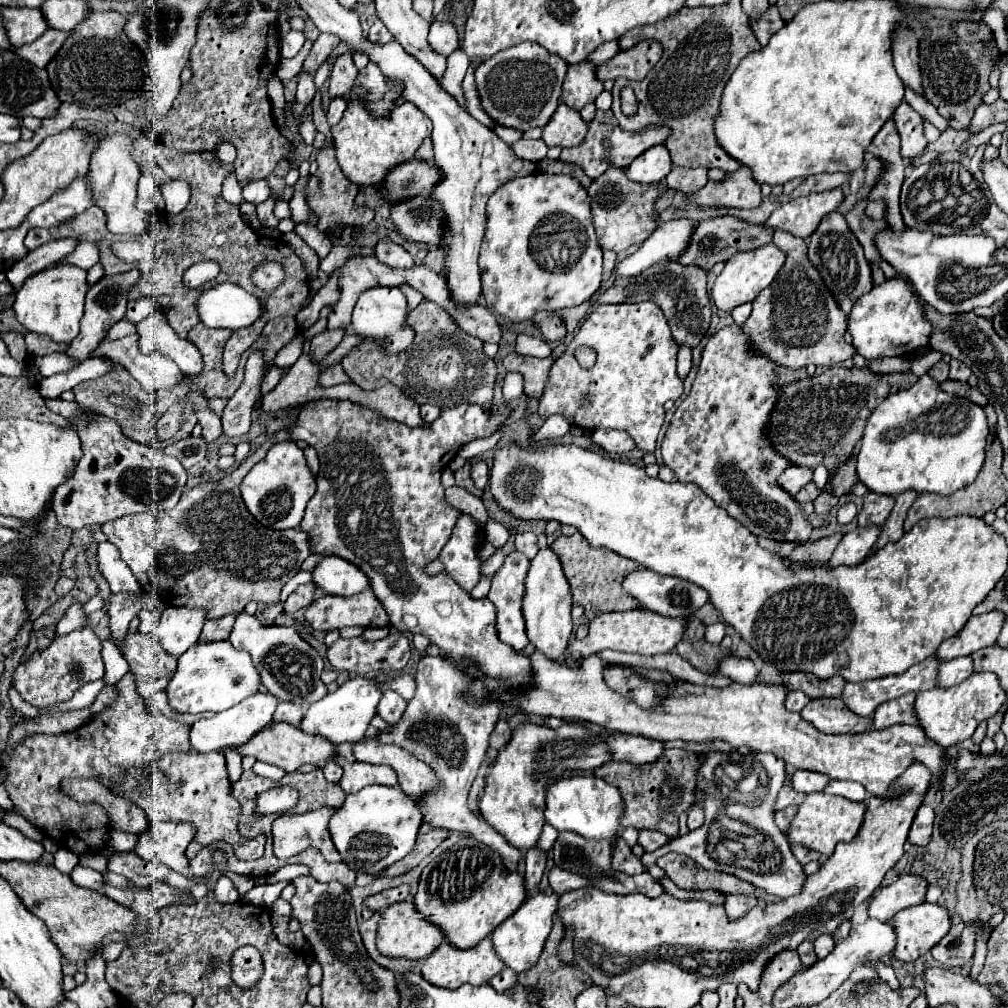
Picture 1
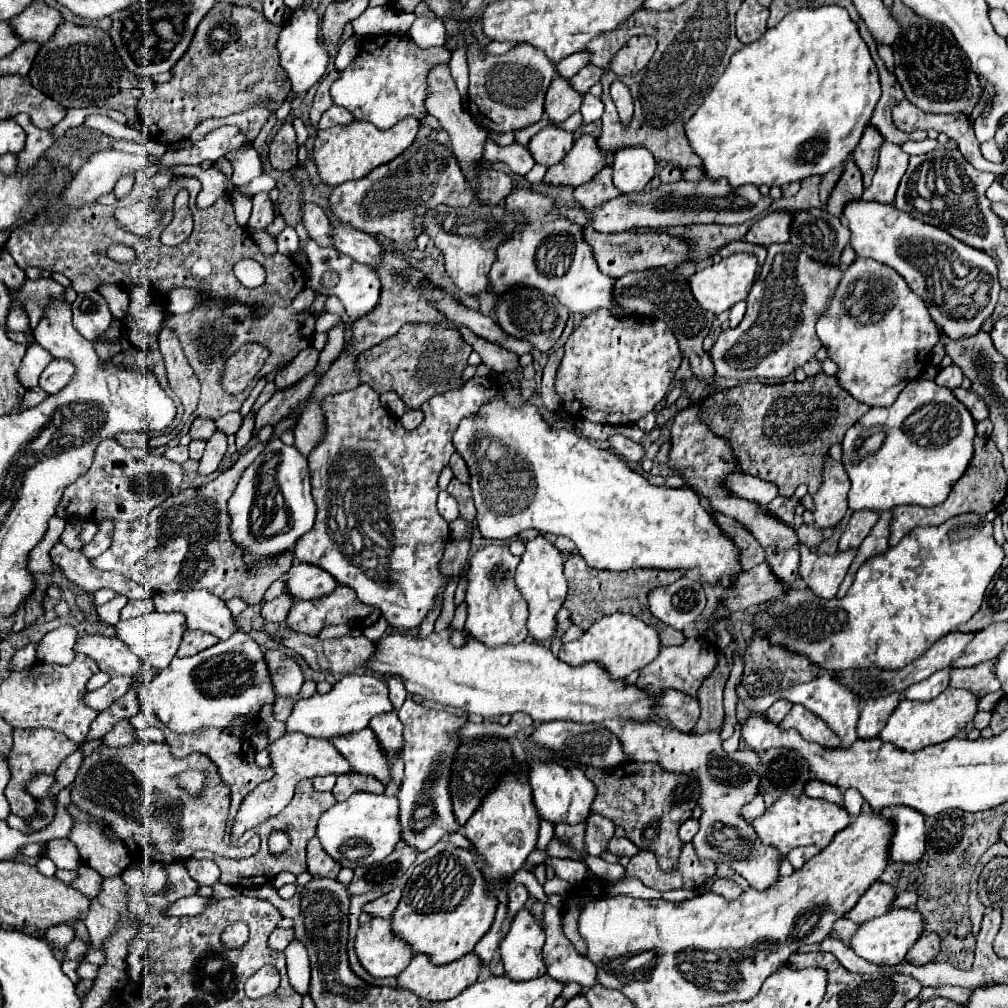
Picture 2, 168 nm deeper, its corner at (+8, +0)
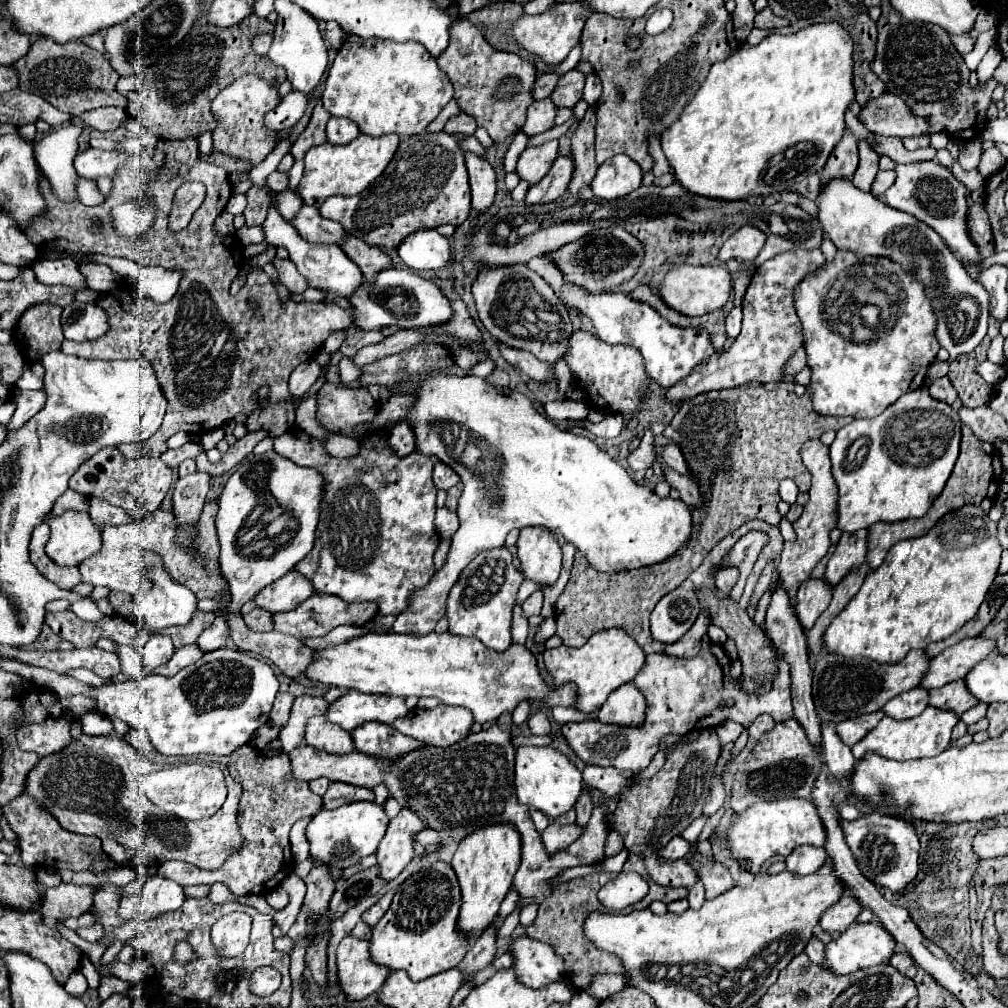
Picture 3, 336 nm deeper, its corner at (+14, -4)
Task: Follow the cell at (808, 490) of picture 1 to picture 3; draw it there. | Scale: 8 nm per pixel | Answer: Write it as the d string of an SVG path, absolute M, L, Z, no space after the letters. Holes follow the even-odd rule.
M749 531L747 535L743 535L735 545L733 549L725 555L723 559L723 567L725 565L737 565L737 569L741 571L741 577L737 581L737 585L731 589L729 593L729 599L731 601L739 601L741 599L741 593L743 593L743 587L745 587L745 581L761 553L761 549L765 547L765 543L769 541L769 535L763 533L763 531Z

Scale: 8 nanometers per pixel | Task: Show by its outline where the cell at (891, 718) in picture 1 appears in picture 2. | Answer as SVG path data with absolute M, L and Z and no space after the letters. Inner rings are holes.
M893 693L893 695L865 703L859 713L859 721L857 721L857 737L859 739L877 737L879 729L885 727L889 715L893 713L893 709L897 707L899 701L901 701L899 693Z

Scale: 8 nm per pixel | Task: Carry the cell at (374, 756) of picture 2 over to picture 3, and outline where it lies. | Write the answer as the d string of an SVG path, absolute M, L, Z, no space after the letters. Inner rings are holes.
M313 717L307 723L307 731L305 731L305 743L327 751L327 753L353 753L355 745L353 745L353 737L349 731L323 721L323 717Z

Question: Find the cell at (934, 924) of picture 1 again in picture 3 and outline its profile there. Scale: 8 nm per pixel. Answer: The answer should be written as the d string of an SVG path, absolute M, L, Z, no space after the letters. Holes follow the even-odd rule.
M879 921L853 923L849 929L845 929L837 939L833 939L827 945L827 963L825 963L825 967L829 967L837 975L855 973L859 969L889 963L891 955L895 953L895 947L897 947L897 941L893 939L893 935Z

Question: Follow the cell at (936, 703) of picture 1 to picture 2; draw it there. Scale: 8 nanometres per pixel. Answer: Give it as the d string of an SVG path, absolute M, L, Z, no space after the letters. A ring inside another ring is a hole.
M947 687L937 699L929 703L917 703L917 701L901 701L897 709L891 713L887 725L879 733L879 739L893 743L895 747L903 751L919 751L927 745L937 745L943 741L953 739L969 721L973 721L977 713L977 697L973 693L967 693L965 689L953 689Z

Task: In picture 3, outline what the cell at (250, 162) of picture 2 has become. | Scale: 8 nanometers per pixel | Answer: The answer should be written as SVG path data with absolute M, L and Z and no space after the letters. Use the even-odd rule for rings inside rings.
M203 133L199 137L199 153L201 153L201 159L209 157L209 155L215 155L217 151L213 149L213 141L211 141L211 133Z

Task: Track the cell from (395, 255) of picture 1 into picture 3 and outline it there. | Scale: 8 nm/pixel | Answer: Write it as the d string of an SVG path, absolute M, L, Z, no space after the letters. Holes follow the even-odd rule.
M303 205L301 213L291 221L299 235L309 243L321 243L321 245L341 245L349 233L337 223L323 219L315 207Z

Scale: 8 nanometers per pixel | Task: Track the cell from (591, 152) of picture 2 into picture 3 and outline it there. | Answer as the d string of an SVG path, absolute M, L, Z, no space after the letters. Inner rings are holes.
M561 155L555 159L551 171L535 185L529 187L529 193L525 197L527 203L549 203L561 199L561 195L567 191L567 185L573 179L573 157L571 155Z

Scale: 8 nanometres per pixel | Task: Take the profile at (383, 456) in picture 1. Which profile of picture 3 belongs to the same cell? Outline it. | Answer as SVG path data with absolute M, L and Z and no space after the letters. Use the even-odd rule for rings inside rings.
M329 381L321 387L317 395L317 421L333 431L347 435L359 443L359 453L347 459L331 457L327 451L319 445L319 441L313 441L307 437L301 429L289 429L281 437L275 437L275 451L281 455L287 455L291 461L301 463L305 467L313 467L323 475L325 491L321 495L321 517L315 533L315 545L309 551L305 559L301 559L295 569L305 575L315 591L319 593L331 593L339 595L341 599L349 603L361 603L359 599L367 599L379 605L381 615L401 615L407 611L411 595L425 587L429 579L435 573L433 567L433 553L439 547L439 535L435 531L435 485L431 479L433 465L439 461L437 457L429 457L423 453L409 453L405 457L399 457L389 447L389 429L377 429L365 437L357 435L355 429L361 423L369 423L379 411L379 403L371 397L371 393L365 387L357 389L339 389L333 387Z

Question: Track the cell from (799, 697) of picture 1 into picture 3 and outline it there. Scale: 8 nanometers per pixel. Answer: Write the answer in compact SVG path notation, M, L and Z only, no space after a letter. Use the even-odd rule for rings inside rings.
M759 715L759 717L751 723L751 727L749 727L749 737L751 737L751 739L759 739L763 733L771 731L773 727L775 727L775 721L773 721L769 715Z

